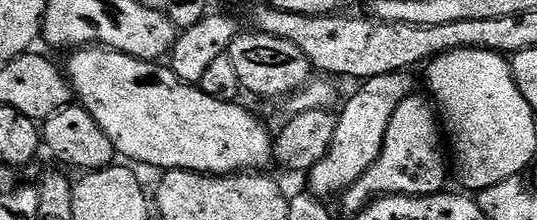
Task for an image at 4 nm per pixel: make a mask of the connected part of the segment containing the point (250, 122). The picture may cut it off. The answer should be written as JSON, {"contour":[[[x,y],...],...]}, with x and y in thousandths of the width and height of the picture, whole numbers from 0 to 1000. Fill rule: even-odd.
{"contour":[[[182,205],[130,236],[121,336],[138,445],[196,586],[196,623],[210,641],[216,691],[231,727],[270,736],[305,782],[365,777],[376,795],[434,795],[497,768],[508,741],[508,614],[467,505],[445,486],[443,464],[421,468],[389,441],[367,386],[339,377],[317,300],[291,277],[272,286],[223,232]]]}

